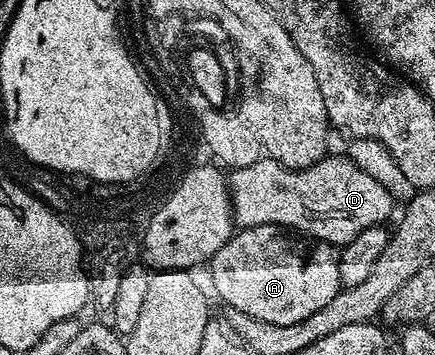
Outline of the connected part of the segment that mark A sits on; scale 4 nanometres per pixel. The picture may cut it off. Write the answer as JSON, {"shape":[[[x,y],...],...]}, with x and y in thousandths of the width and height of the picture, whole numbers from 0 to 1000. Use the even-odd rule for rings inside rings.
{"shape":[[[591,634],[543,648],[531,673],[517,679],[508,701],[499,701],[480,735],[483,752],[485,797],[494,806],[497,825],[524,854],[520,862],[529,873],[591,893],[591,904],[618,904],[628,915],[683,915],[683,904],[720,893],[720,882],[729,882],[729,870],[740,870],[745,859],[756,859],[756,848],[766,848],[784,814],[772,699],[756,685],[680,668],[648,639]]]}

